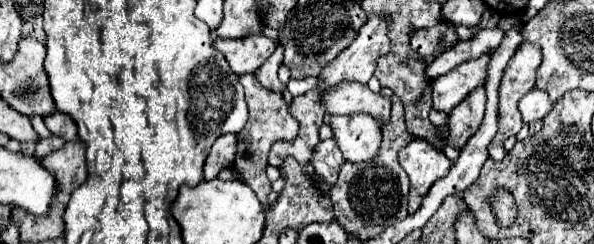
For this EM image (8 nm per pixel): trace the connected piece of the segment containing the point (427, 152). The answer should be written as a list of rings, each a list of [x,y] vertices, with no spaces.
[[[414,138],[400,152],[400,164],[410,178],[410,198],[408,212],[416,212],[422,204],[422,198],[428,194],[430,186],[446,176],[452,160],[444,156],[434,144],[424,138]]]

